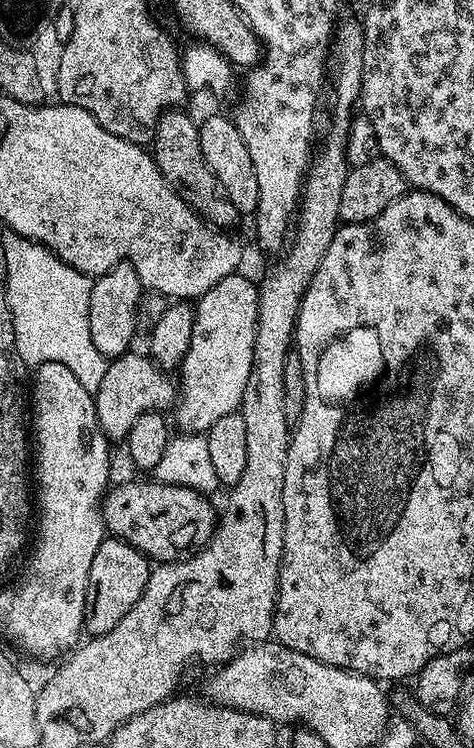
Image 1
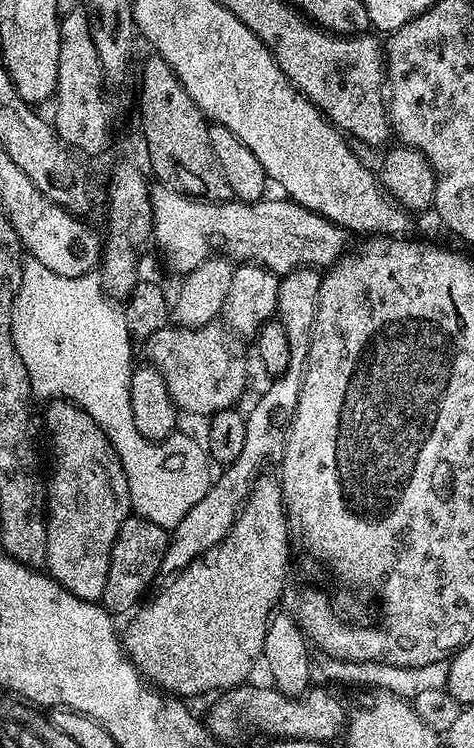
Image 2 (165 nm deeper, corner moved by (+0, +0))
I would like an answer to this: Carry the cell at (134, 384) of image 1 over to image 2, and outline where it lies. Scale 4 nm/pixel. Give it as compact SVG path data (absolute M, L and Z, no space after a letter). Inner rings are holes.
M220 322L201 328L169 326L150 334L143 345L147 363L162 374L172 403L181 413L210 418L215 412L239 405L248 388L248 364L231 339L229 329Z

